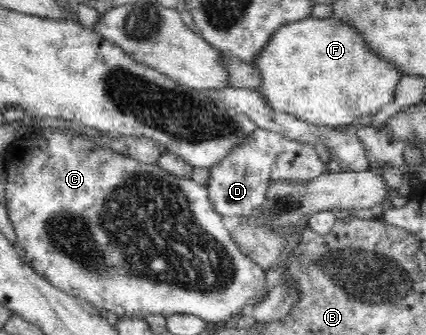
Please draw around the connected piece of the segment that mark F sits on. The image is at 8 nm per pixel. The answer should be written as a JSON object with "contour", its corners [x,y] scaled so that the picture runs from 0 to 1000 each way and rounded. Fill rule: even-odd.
{"contour":[[[723,51],[653,78],[629,113],[629,131],[592,173],[592,200],[610,218],[610,257],[601,272],[615,284],[624,313],[648,334],[681,340],[702,361],[754,385],[796,385],[838,364],[854,340],[887,334],[915,304],[930,251],[946,224],[920,188],[892,176],[850,122],[845,99],[793,57],[775,51],[739,57]]]}

